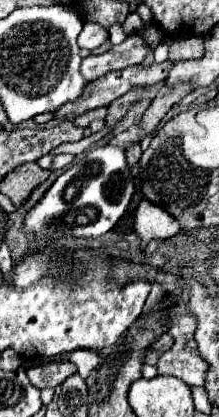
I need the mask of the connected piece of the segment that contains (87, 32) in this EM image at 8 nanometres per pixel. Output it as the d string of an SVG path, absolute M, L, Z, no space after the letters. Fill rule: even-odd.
M87 23L79 35L79 47L81 49L97 49L105 39L109 37L109 33L101 27L101 25L95 25L95 23Z

